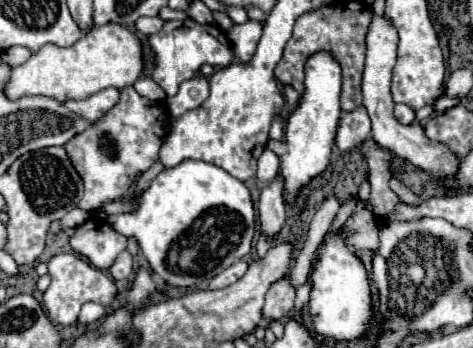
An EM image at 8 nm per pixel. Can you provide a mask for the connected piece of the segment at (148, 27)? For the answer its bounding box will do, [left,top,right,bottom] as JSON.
[135,16,163,36]

